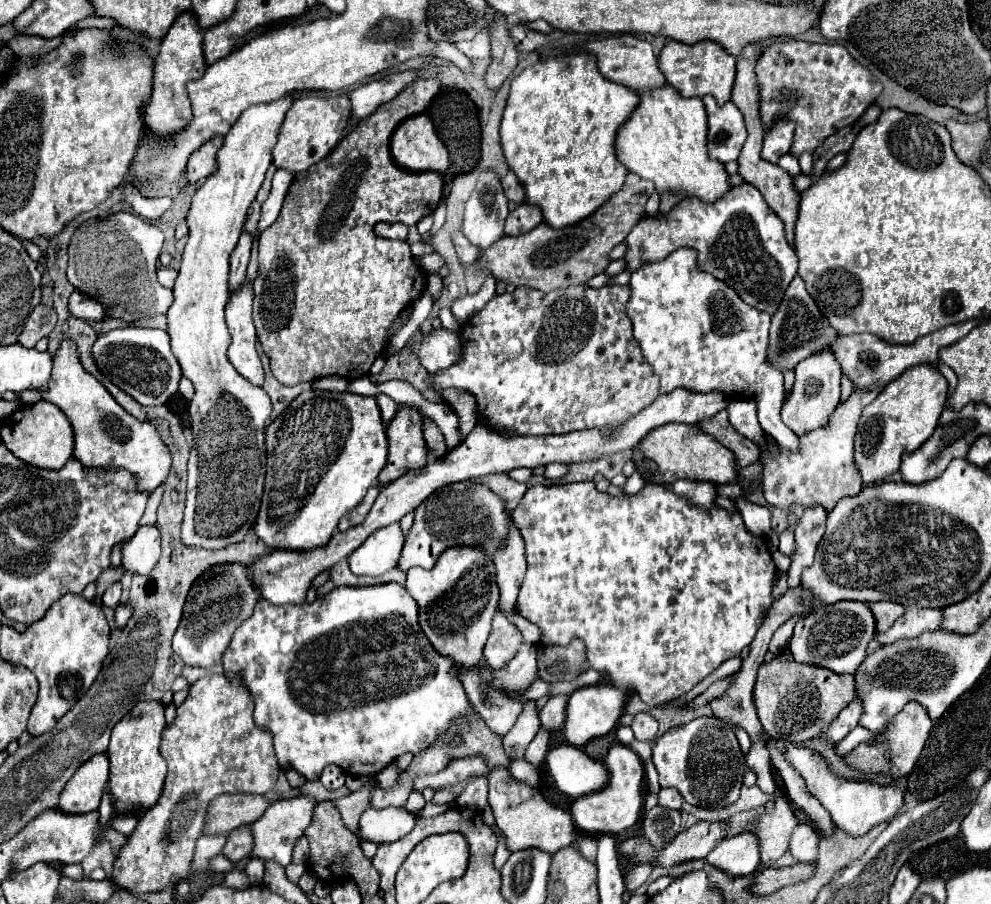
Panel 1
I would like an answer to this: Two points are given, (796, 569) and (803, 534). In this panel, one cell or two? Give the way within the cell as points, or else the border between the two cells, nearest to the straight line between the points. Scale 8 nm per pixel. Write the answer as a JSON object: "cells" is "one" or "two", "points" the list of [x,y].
{"cells":"one","points":[[808,553]]}

